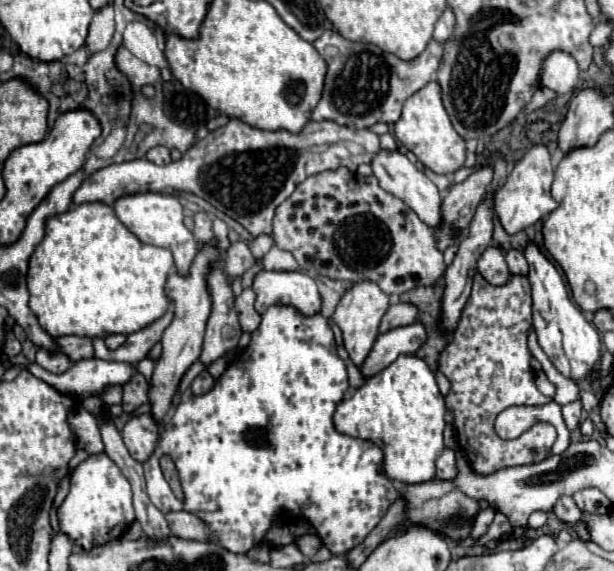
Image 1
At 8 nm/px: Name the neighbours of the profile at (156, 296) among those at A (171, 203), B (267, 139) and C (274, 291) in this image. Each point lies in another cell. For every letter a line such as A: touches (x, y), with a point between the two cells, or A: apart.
A: touches (140, 239)
B: touches (93, 201)
C: apart

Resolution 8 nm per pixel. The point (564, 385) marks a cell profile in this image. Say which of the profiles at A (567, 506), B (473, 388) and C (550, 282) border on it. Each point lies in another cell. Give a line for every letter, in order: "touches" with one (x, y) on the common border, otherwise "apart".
A: apart
B: touches (527, 343)
C: touches (550, 359)

